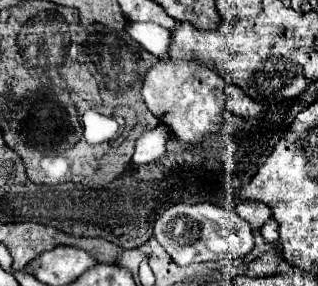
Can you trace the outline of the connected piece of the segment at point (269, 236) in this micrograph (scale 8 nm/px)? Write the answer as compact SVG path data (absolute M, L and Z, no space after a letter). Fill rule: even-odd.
M270 218L270 222L266 222L264 226L262 226L262 236L264 236L264 240L266 242L270 242L270 244L276 244L278 246L278 250L280 250L280 244L278 244L278 222L274 220L274 218Z

